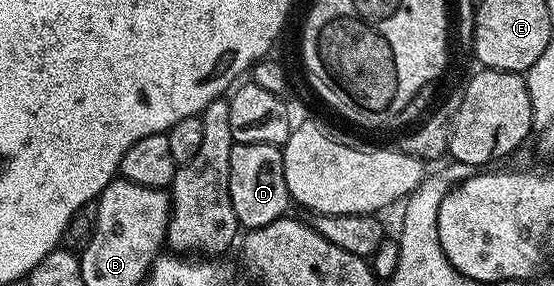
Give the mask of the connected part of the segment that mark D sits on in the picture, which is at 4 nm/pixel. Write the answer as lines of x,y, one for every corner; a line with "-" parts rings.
233,144
230,150
230,202
234,202
234,214
238,218
241,229
261,228
270,222
281,219
290,205
288,187
286,186
286,170
284,154
274,144

